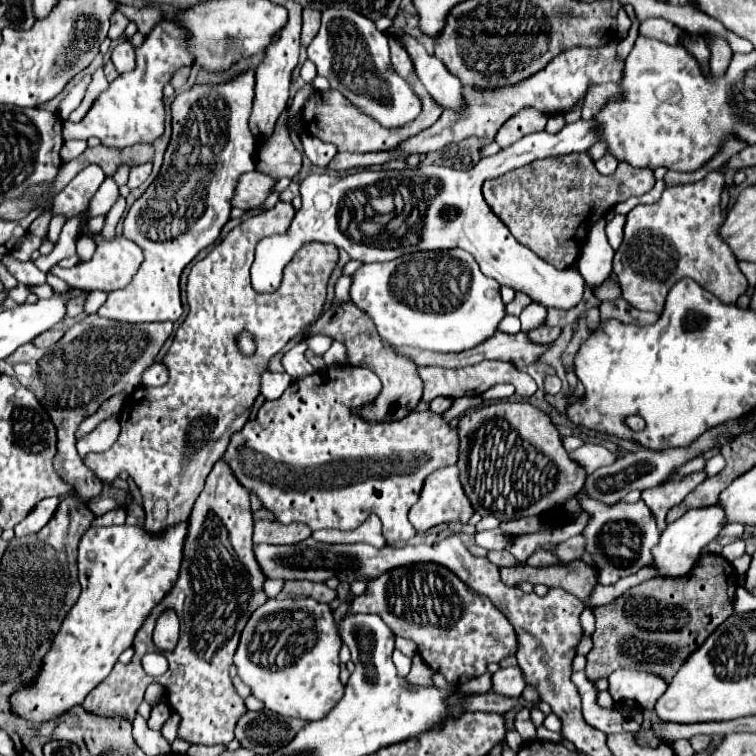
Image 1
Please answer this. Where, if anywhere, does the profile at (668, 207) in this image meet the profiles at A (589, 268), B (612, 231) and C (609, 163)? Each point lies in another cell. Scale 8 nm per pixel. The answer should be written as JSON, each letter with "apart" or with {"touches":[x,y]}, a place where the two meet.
{"A":{"touches":[612,263]},"B":{"touches":[623,233]},"C":"apart"}

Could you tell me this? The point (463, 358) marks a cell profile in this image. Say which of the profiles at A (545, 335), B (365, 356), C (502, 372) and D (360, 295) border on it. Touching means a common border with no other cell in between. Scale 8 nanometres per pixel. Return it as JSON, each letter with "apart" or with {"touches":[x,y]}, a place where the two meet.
{"A":{"touches":[535,342]},"B":{"touches":[406,356]},"C":{"touches":[471,365]},"D":{"touches":[446,352]}}

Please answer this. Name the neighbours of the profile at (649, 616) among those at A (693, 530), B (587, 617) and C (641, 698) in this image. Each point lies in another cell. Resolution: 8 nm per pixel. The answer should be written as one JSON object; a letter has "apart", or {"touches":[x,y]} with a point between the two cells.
{"A":{"touches":[689,572]},"B":{"touches":[595,622]},"C":{"touches":[639,670]}}

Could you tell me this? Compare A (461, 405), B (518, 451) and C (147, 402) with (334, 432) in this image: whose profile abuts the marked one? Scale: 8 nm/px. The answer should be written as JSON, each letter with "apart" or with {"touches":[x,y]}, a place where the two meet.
{"A":{"touches":[444,419]},"B":{"touches":[458,444]},"C":{"touches":[233,437]}}

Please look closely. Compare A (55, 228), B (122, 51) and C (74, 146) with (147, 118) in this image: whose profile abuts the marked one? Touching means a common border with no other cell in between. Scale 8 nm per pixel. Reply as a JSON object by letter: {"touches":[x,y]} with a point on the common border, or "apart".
{"A":"apart","B":{"touches":[134,63]},"C":{"touches":[76,138]}}

